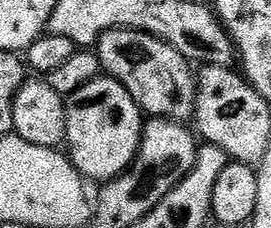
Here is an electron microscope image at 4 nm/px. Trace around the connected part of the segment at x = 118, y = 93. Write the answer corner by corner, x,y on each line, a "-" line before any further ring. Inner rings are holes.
108,76
96,78
91,84
68,95
65,103
65,119
67,120
65,141
68,156
73,162
73,167
81,173
82,178
90,183
110,182
113,178
120,176
124,170
127,170
135,160
137,149
141,143
143,111
135,104
131,92
127,92
127,88
123,88
123,84
119,84
113,78

